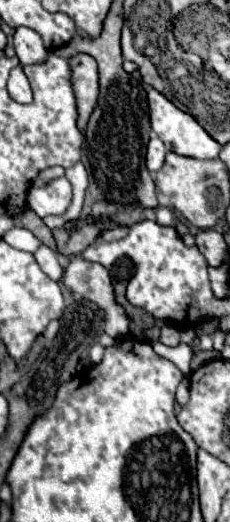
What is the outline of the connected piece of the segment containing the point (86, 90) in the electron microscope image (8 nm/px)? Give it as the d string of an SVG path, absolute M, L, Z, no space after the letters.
M76 54L70 58L72 84L78 106L78 128L84 130L99 96L99 75L96 60L88 54Z

